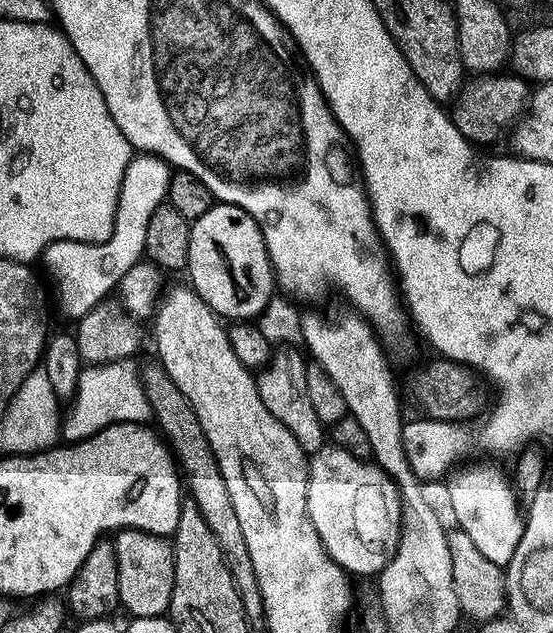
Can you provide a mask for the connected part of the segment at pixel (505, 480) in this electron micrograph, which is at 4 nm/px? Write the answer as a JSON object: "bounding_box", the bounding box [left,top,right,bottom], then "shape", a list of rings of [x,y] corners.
{"bounding_box":[449,472,525,567],"shape":[[[454,472],[449,479],[449,505],[453,508],[453,521],[471,537],[479,554],[491,563],[505,567],[515,553],[525,527],[522,514],[517,514],[518,494],[512,480],[504,472],[498,477],[461,477]]]}

